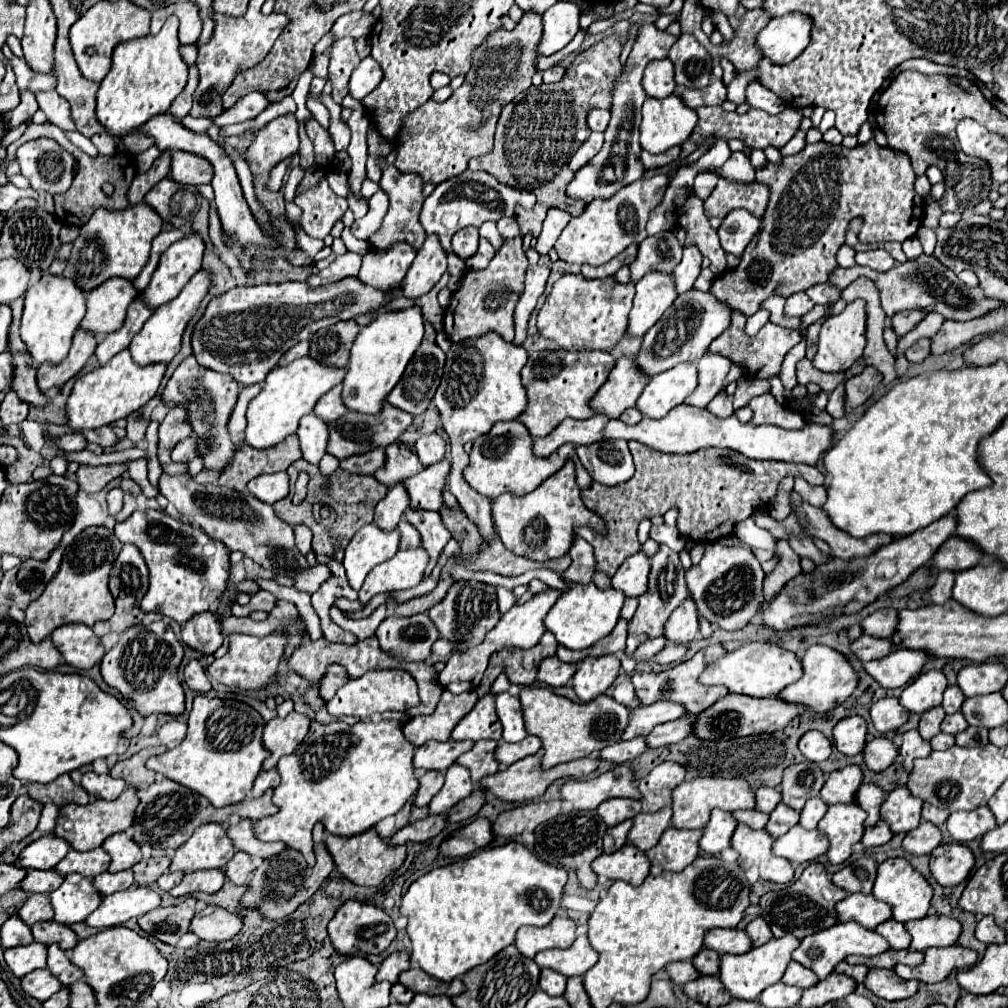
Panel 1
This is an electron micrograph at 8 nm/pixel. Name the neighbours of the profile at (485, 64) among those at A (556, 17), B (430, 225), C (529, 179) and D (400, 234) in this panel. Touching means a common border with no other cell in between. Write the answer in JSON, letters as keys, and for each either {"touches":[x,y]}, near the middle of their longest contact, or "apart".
{"A":{"touches":[541,35]},"B":{"touches":[452,176]},"C":{"touches":[496,126]},"D":{"touches":[409,172]}}

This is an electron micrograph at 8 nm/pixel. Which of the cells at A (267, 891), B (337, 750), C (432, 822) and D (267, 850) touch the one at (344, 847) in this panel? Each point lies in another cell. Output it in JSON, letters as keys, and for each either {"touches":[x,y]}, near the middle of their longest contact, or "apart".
{"A":{"touches":[329,851]},"B":{"touches":[351,835]},"C":{"touches":[396,844]},"D":"apart"}

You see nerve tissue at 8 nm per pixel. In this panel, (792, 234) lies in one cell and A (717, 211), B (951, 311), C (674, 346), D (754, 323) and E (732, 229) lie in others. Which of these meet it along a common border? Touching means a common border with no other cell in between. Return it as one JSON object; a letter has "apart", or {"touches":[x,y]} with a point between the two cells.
{"A":{"touches":[769,195]},"B":{"touches":[829,273]},"C":{"touches":[721,299]},"D":{"touches":[753,313]},"E":{"touches":[752,238]}}

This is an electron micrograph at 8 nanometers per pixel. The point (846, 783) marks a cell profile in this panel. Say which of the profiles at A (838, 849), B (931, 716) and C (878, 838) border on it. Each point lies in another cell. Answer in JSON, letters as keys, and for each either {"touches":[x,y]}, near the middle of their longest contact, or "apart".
{"A":{"touches":[841,803]},"B":"apart","C":"apart"}

